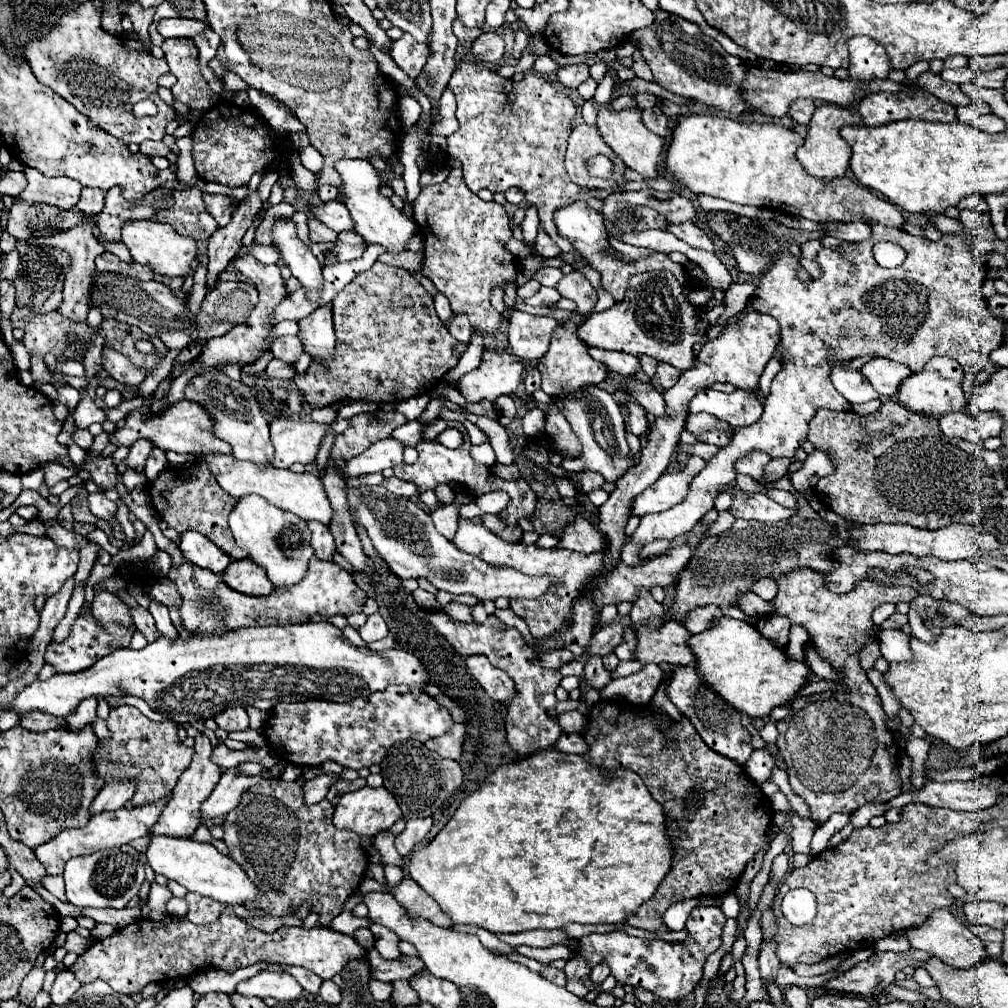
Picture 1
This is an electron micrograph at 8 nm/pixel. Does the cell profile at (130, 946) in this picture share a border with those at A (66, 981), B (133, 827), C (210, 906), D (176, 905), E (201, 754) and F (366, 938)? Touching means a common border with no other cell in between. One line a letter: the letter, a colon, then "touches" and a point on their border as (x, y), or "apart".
A: touches (75, 976)
B: apart
C: touches (205, 924)
D: touches (176, 915)
E: apart
F: touches (358, 943)

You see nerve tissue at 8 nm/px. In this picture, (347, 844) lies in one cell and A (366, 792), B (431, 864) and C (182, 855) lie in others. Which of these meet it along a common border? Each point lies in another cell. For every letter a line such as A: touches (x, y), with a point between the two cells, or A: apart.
A: touches (341, 828)
B: apart
C: touches (248, 878)

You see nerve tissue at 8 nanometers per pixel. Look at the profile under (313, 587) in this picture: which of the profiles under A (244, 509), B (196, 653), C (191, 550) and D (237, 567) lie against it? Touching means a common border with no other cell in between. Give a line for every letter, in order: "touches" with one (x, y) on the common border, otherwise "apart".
A: touches (302, 577)
B: touches (248, 626)
C: touches (202, 567)
D: touches (244, 593)

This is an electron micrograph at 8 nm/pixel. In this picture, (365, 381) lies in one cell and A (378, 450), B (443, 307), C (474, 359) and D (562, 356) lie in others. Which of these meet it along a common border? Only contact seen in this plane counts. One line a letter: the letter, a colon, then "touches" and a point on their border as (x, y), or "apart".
A: apart
B: touches (437, 314)
C: touches (458, 361)
D: apart

